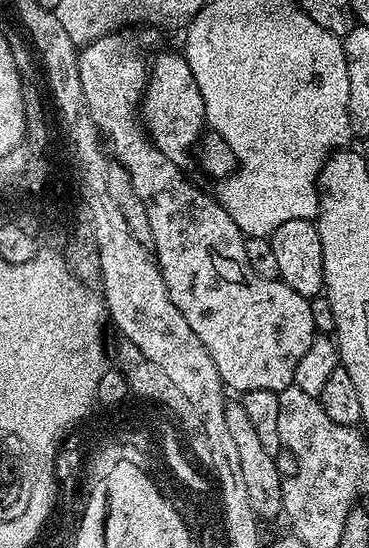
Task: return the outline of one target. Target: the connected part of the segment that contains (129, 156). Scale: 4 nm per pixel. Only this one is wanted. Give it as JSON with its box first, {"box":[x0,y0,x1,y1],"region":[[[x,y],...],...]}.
{"box":[79,27,317,395],"region":[[[124,27],[79,49],[79,78],[81,87],[85,87],[89,115],[105,138],[114,160],[121,162],[125,171],[129,171],[133,191],[137,191],[137,195],[141,195],[141,203],[145,203],[149,227],[153,227],[153,256],[165,279],[169,299],[173,299],[173,307],[185,315],[185,323],[193,327],[197,339],[201,339],[205,351],[209,351],[209,359],[217,363],[224,386],[228,390],[236,389],[239,395],[249,391],[273,391],[278,394],[294,382],[297,363],[301,363],[301,355],[309,351],[309,343],[313,343],[317,335],[313,311],[308,298],[297,295],[293,287],[281,280],[261,279],[261,275],[249,267],[243,242],[245,235],[237,223],[233,223],[229,211],[225,211],[225,207],[212,194],[210,197],[202,193],[187,178],[190,176],[184,170],[177,168],[173,162],[165,159],[165,155],[161,155],[161,151],[157,151],[147,136],[141,120],[140,101],[147,88],[149,61],[143,56],[156,48],[154,45],[159,41],[158,36],[160,34],[151,27]]]}

